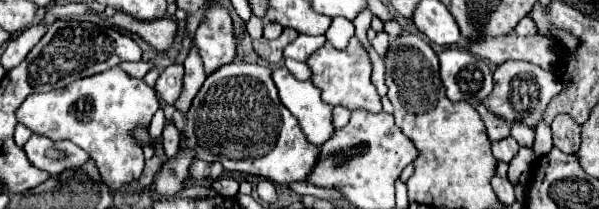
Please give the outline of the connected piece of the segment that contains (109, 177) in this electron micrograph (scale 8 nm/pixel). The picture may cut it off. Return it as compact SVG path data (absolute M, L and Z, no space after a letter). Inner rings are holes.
M114 66L106 72L80 78L62 90L30 94L16 110L16 118L32 132L48 136L52 142L66 138L84 148L96 163L102 182L110 190L118 190L132 180L138 180L142 174L144 156L132 132L136 126L148 126L158 108L160 104L154 88L150 88L142 78L134 78L120 66ZM86 98L92 100L92 114L76 114L76 102Z

